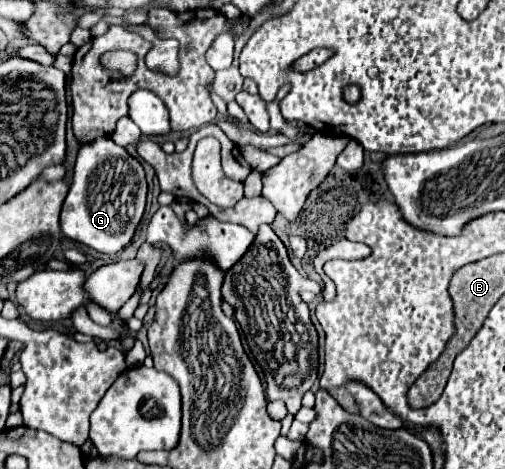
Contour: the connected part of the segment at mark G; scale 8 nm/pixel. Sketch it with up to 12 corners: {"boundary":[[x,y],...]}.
{"boundary":[[109,136],[83,144],[61,232],[123,250],[143,216],[143,166]]}

